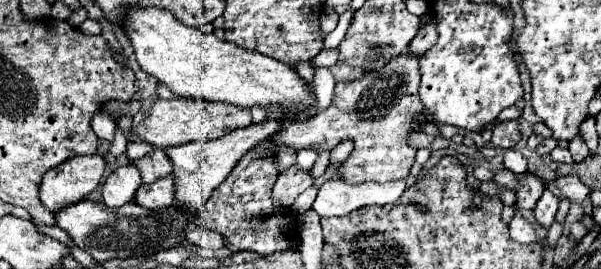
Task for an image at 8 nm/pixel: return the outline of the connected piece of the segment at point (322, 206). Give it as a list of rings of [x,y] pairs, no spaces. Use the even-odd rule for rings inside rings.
[[[339,178],[330,179],[320,187],[312,209],[320,217],[348,215],[364,205],[394,203],[400,199],[404,189],[406,189],[404,179],[388,181],[384,185],[375,184],[374,187],[357,187]]]

